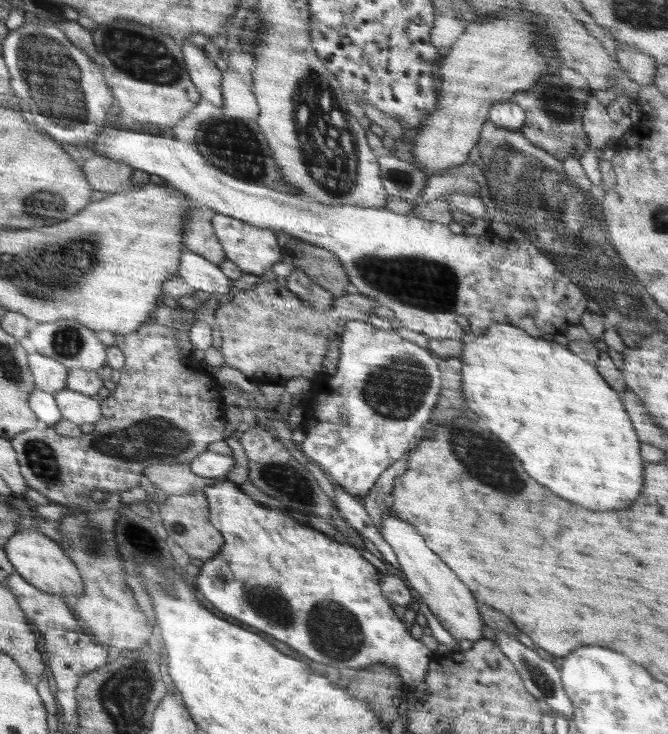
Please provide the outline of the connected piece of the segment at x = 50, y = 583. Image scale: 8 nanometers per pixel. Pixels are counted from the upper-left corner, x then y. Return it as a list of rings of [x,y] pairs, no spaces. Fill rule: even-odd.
[[[37,527],[18,531],[9,541],[6,551],[18,572],[21,572],[26,580],[36,587],[56,595],[73,594],[77,597],[85,592],[85,584],[76,562],[66,554],[61,544],[52,540],[50,536],[42,534]]]

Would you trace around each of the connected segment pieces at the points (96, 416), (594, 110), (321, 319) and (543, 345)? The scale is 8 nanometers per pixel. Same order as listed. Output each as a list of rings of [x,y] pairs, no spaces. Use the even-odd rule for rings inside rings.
[[[64,389],[56,394],[57,402],[65,419],[78,425],[95,424],[102,419],[100,399],[84,393]]]
[[[593,96],[586,103],[586,110],[582,111],[582,126],[590,146],[597,151],[607,147],[608,140],[619,133],[617,124],[608,116],[606,106]]]
[[[262,281],[255,287],[240,291],[234,300],[226,305],[220,304],[216,318],[220,322],[223,340],[219,361],[233,368],[256,382],[256,384],[285,385],[290,378],[308,378],[315,380],[322,373],[325,354],[330,342],[340,342],[348,320],[366,320],[378,304],[366,295],[358,292],[353,295],[342,295],[334,298],[332,308],[316,310],[301,301],[293,292],[275,281]]]
[[[508,324],[490,326],[486,332],[488,332],[486,336],[482,336],[482,334],[476,338],[467,336],[464,339],[464,346],[462,346],[462,354],[458,356],[462,362],[461,380],[464,384],[464,396],[466,396],[468,408],[474,414],[478,414],[480,418],[484,418],[488,428],[496,436],[502,436],[502,440],[506,440],[506,444],[510,444],[510,448],[514,448],[514,452],[518,452],[518,460],[522,460],[522,464],[526,464],[526,472],[530,472],[530,476],[534,476],[534,480],[538,480],[540,484],[546,484],[546,488],[550,488],[556,496],[562,496],[570,502],[574,500],[574,504],[580,504],[582,508],[590,508],[590,510],[624,510],[624,508],[632,506],[632,502],[640,496],[642,486],[644,486],[644,460],[640,456],[640,442],[638,442],[632,422],[628,418],[624,406],[620,404],[616,392],[602,380],[602,376],[596,372],[596,366],[576,356],[574,352],[558,346],[556,342],[532,338],[526,332],[522,332],[520,328],[508,326]]]

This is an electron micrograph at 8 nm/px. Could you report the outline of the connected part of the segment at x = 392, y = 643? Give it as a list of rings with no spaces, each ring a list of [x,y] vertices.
[[[226,478],[217,479],[216,484],[206,486],[202,492],[209,500],[210,523],[222,532],[226,542],[222,556],[201,563],[196,582],[208,602],[224,614],[286,642],[310,660],[336,668],[350,668],[350,672],[374,663],[394,667],[416,698],[426,696],[429,686],[425,680],[432,652],[406,632],[406,626],[394,614],[388,599],[380,594],[376,568],[358,554],[356,547],[334,542],[318,529],[298,524],[290,516],[282,516],[287,514],[286,510],[266,507]]]

